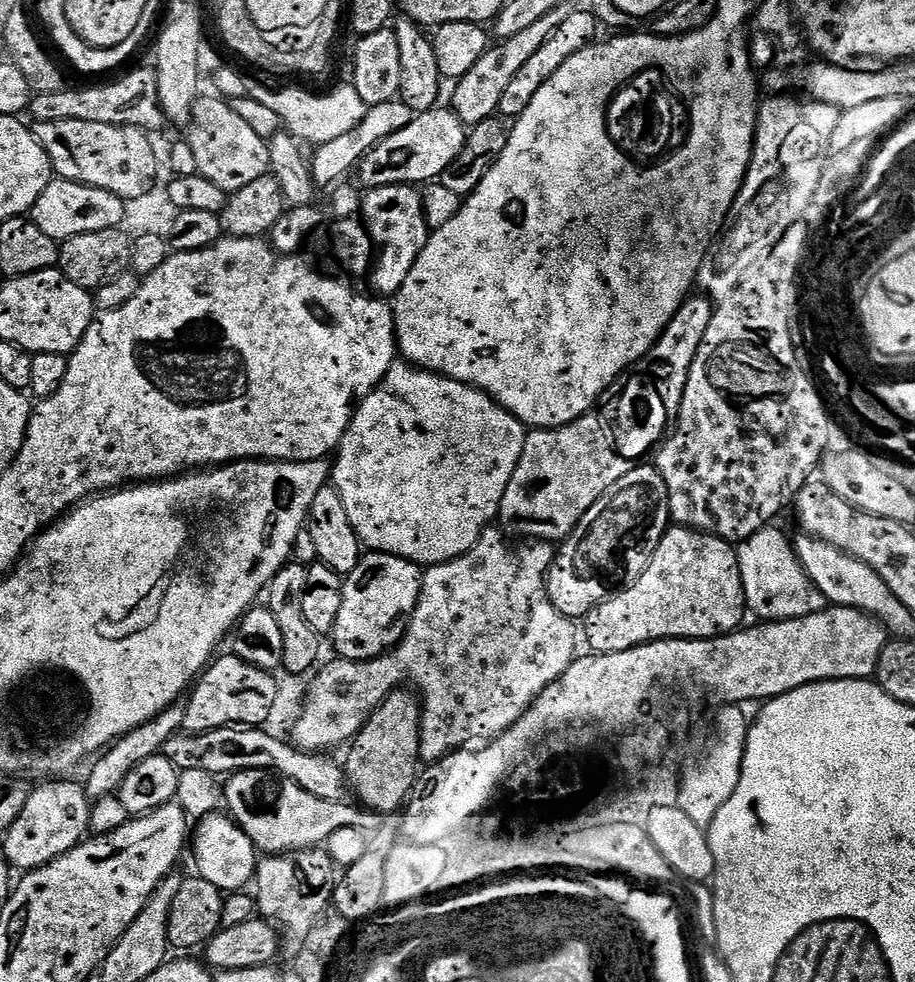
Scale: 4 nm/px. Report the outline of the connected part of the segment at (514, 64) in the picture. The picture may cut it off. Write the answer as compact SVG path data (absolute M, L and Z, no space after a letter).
M553 10L547 12L540 20L534 22L532 26L526 26L526 30L518 30L518 34L513 36L505 36L499 42L493 43L482 54L482 58L478 58L478 62L474 62L474 66L470 66L470 70L466 70L464 77L455 81L452 96L456 99L454 111L464 122L465 125L475 126L493 119L497 115L500 99L506 90L506 86L510 86L510 82L514 78L514 74L518 74L518 70L522 70L522 66L526 66L526 61L534 55L534 50L538 50L538 46L542 46L542 42L546 42L546 38L560 22L561 13Z

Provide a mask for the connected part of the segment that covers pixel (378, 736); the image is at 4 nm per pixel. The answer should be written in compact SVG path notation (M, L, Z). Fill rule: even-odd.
M397 690L389 694L368 717L360 735L353 737L344 761L349 787L358 794L365 809L390 815L397 813L408 800L418 775L420 759L421 705L411 691ZM396 731L396 732L392 732ZM376 732L376 733L372 733Z

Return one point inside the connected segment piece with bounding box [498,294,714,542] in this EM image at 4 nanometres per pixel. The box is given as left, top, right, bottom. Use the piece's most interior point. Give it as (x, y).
(561, 472)

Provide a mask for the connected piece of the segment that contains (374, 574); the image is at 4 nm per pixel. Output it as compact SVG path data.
M369 551L361 555L358 566L354 566L354 570L343 577L342 606L330 633L330 639L336 643L335 655L345 660L373 660L376 656L391 652L396 643L404 637L404 629L412 611L416 609L421 579L422 568L419 564L391 556L388 552Z

